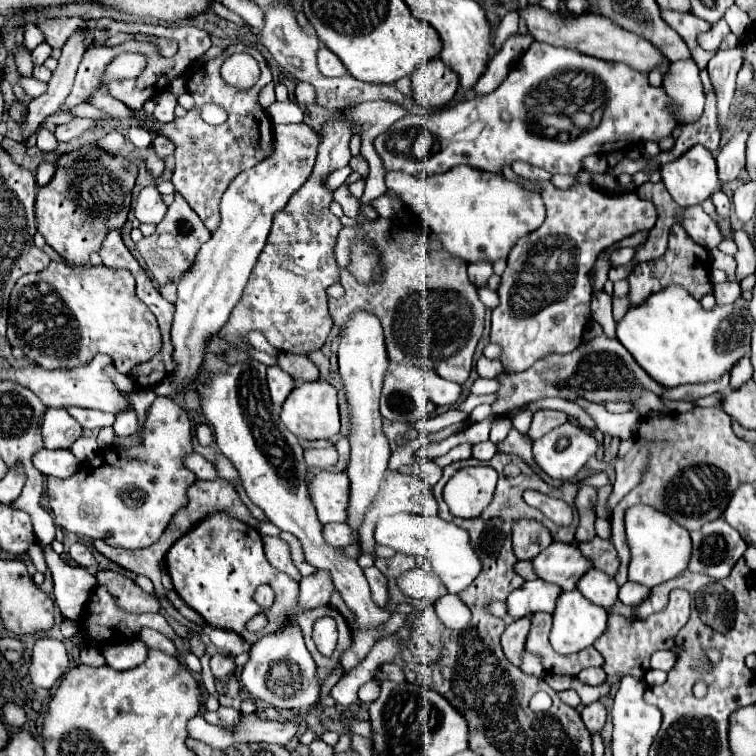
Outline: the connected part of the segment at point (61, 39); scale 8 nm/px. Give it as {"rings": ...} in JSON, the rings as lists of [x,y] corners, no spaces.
{"rings":[[[63,18],[63,20],[45,20],[45,22],[39,22],[37,26],[39,26],[39,28],[43,30],[43,34],[47,36],[47,44],[49,44],[51,48],[63,48],[63,46],[65,46],[65,42],[67,42],[67,39],[78,29],[94,29],[92,24],[89,28],[83,22],[81,22],[79,18],[67,18],[67,20],[65,20],[65,18]]]}

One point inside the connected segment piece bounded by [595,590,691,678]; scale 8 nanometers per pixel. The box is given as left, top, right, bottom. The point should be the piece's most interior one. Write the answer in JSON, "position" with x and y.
{"position":[627,646]}

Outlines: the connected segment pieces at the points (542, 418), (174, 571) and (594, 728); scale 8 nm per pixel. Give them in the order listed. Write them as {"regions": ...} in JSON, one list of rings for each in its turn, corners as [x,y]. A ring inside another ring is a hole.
{"regions":[[[[539,410],[533,416],[533,424],[531,424],[531,430],[529,430],[529,438],[531,440],[539,440],[553,426],[561,426],[567,420],[569,420],[569,416],[565,412],[559,412],[559,410]]],[[[209,516],[171,546],[165,562],[175,592],[185,600],[187,606],[201,614],[209,626],[233,630],[245,640],[255,642],[265,636],[265,632],[273,632],[273,628],[285,620],[285,612],[295,608],[299,584],[267,562],[261,538],[249,538],[249,530],[251,528],[245,522],[233,520],[231,516]],[[259,584],[269,584],[277,598],[275,604],[265,612],[269,624],[261,632],[249,632],[247,622],[261,612],[253,600],[253,592]]],[[[593,702],[581,712],[581,718],[583,718],[583,722],[591,734],[603,730],[605,716],[607,716],[607,712],[605,712],[605,706],[601,702]]]]}

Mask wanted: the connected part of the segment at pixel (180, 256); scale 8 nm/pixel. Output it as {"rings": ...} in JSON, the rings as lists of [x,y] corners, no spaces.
{"rings":[[[175,194],[175,202],[169,206],[167,216],[157,224],[155,234],[139,240],[137,250],[143,256],[155,280],[159,282],[159,286],[165,286],[169,282],[177,282],[189,270],[201,244],[209,238],[211,238],[211,232],[205,228],[205,224],[195,214],[195,210],[179,194]]]}

